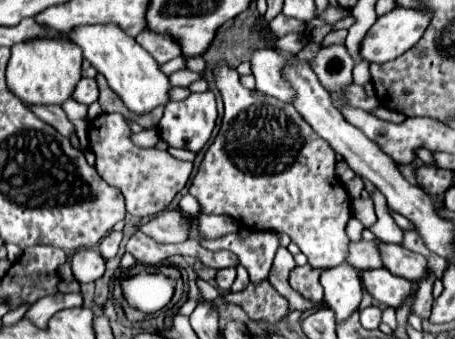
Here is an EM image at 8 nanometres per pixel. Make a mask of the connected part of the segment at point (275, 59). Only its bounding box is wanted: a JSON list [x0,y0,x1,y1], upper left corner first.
[251,48,295,104]

